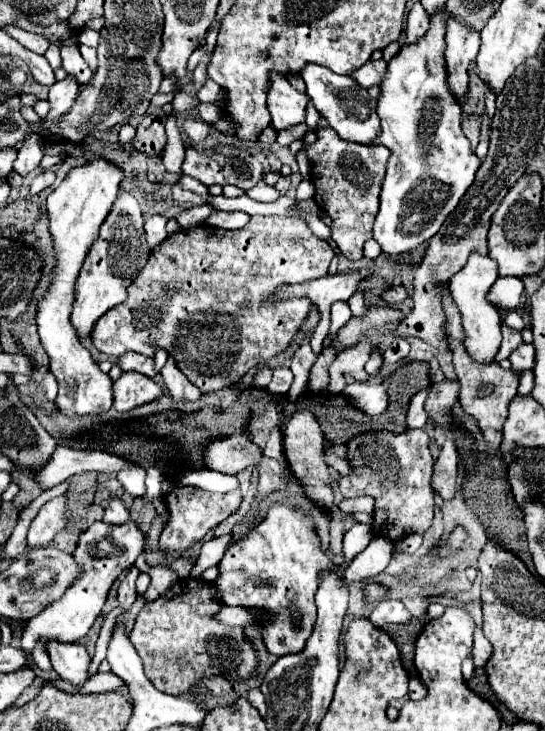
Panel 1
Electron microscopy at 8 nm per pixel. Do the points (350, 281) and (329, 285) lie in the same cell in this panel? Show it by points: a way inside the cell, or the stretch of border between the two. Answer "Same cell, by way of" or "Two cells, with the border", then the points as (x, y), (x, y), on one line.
Same cell, by way of (339, 279)

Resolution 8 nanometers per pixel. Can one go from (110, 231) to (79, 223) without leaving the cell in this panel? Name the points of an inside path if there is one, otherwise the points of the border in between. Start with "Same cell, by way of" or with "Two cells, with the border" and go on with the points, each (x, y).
Two cells, with the border (73, 304), (76, 298), (78, 275), (87, 259), (89, 250), (97, 241), (101, 224), (109, 215), (113, 202), (117, 199), (118, 193), (121, 190)

